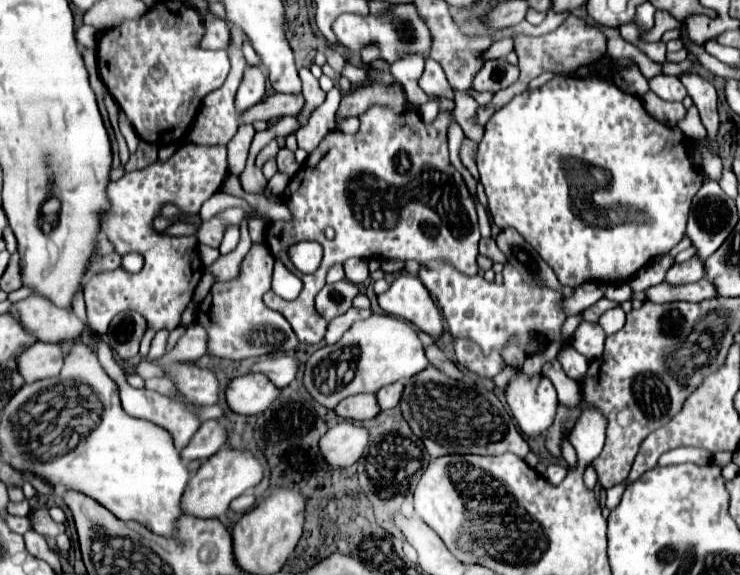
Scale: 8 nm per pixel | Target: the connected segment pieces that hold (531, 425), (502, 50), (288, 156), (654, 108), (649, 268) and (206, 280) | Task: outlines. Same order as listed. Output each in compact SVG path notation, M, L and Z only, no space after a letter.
M520 373L510 381L506 389L506 401L524 435L546 435L552 427L558 409L558 397L548 377L528 377Z
M503 39L501 41L494 42L490 46L490 48L488 49L488 53L490 53L490 55L492 55L492 59L486 59L486 57L484 57L484 53L483 53L483 60L486 62L488 60L499 59L499 58L506 58L508 53L510 53L513 50L514 50L514 42L513 42L513 40L512 39Z
M286 147L280 149L276 161L278 161L278 169L284 171L284 173L288 173L288 175L294 175L300 169L300 165L294 159L294 153L290 149L286 149Z
M648 91L644 97L644 107L648 109L648 113L652 113L652 117L656 117L660 123L668 125L668 127L678 127L678 121L682 121L686 117L686 109L682 103L670 103L664 101L660 97L656 97L652 91Z
M660 255L660 257L656 257L656 259L650 261L644 269L640 269L638 275L634 275L634 277L630 279L630 287L640 293L640 291L646 291L646 289L650 289L650 287L654 287L654 285L664 283L666 271L668 271L668 267L672 267L672 265L674 265L674 257L672 257L672 255Z
M204 273L204 277L200 279L200 283L198 283L196 291L194 291L194 301L196 301L196 303L200 303L200 301L208 295L208 291L210 291L212 283L214 283L214 279L212 279L210 275L206 275L206 273Z

